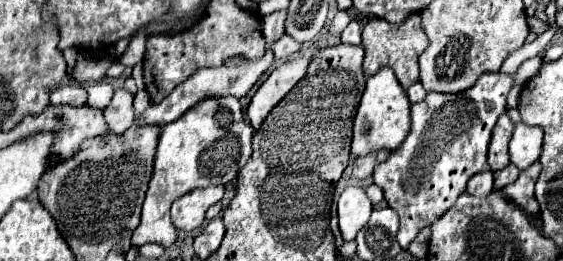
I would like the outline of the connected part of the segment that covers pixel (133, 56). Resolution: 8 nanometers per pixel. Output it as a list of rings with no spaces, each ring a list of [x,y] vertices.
[[[137,33],[132,37],[127,51],[115,61],[125,66],[134,66],[135,64],[142,62],[146,49],[145,42],[147,41],[147,36],[144,35],[144,33]]]

